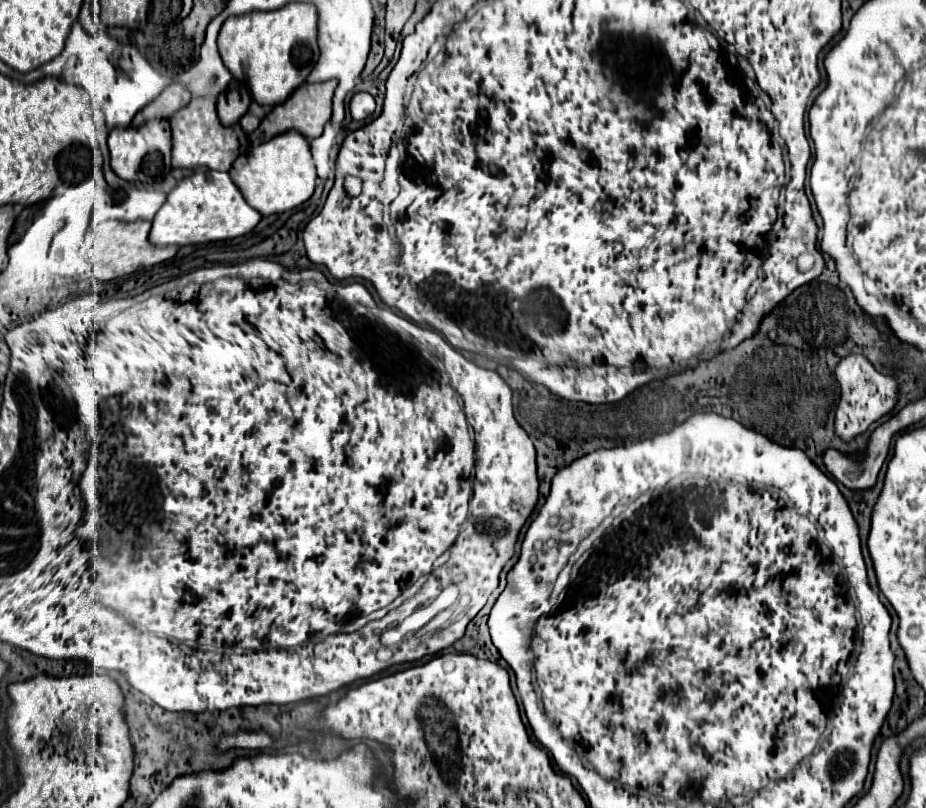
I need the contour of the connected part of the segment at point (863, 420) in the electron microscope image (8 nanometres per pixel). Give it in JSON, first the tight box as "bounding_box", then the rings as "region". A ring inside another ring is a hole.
{"bounding_box":[833,354,899,442],"region":[[[849,354],[839,360],[833,370],[835,380],[841,388],[841,398],[835,412],[835,436],[841,442],[851,442],[863,434],[873,422],[889,414],[899,398],[899,384],[895,378],[879,374],[863,354]]]}

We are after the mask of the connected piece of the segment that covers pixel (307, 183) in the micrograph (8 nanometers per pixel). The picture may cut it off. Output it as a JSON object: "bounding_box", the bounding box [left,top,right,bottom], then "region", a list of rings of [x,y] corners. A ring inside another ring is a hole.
{"bounding_box":[229,130,317,216],"region":[[[297,130],[283,132],[269,142],[253,148],[249,154],[241,154],[233,162],[229,176],[241,190],[247,204],[263,216],[285,212],[307,202],[315,190],[317,180],[309,142]]]}

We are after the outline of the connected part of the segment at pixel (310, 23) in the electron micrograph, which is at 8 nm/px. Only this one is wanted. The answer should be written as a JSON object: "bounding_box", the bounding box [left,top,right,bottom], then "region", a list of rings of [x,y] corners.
{"bounding_box":[217,2,319,106],"region":[[[291,2],[273,12],[249,12],[243,16],[229,16],[223,22],[217,44],[219,44],[219,52],[221,52],[225,66],[237,80],[249,86],[253,100],[259,104],[275,106],[279,102],[285,102],[291,96],[291,92],[305,82],[305,78],[309,76],[309,72],[319,60],[317,8],[307,2]]]}

